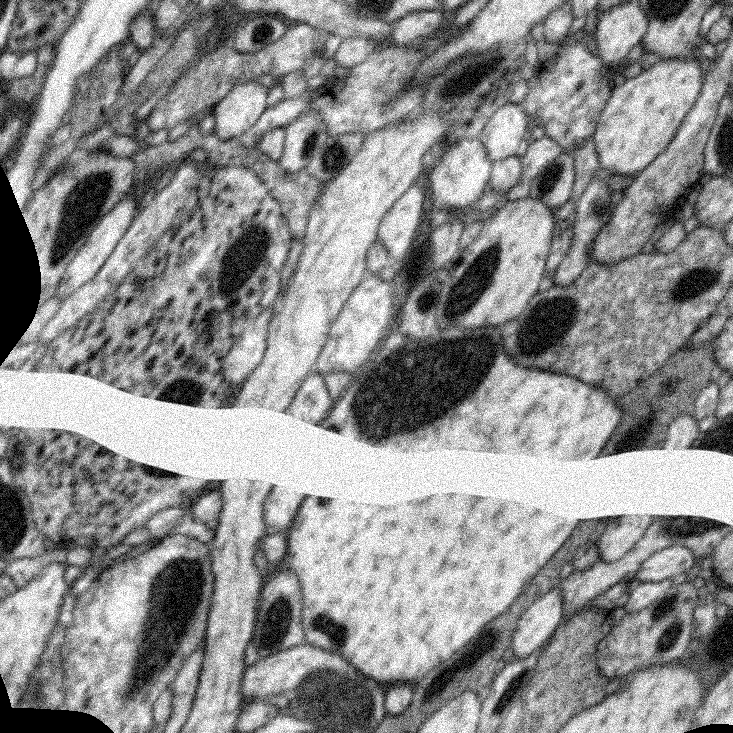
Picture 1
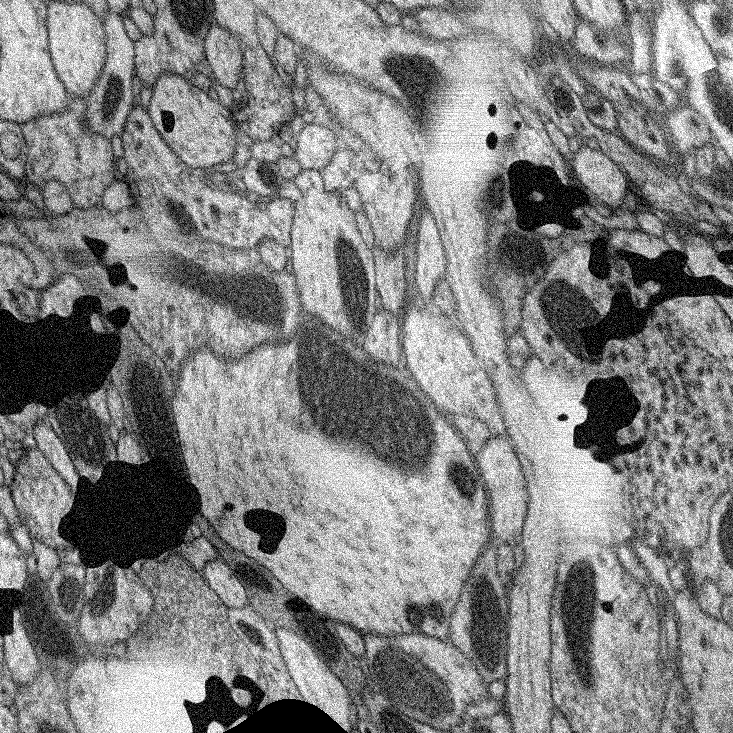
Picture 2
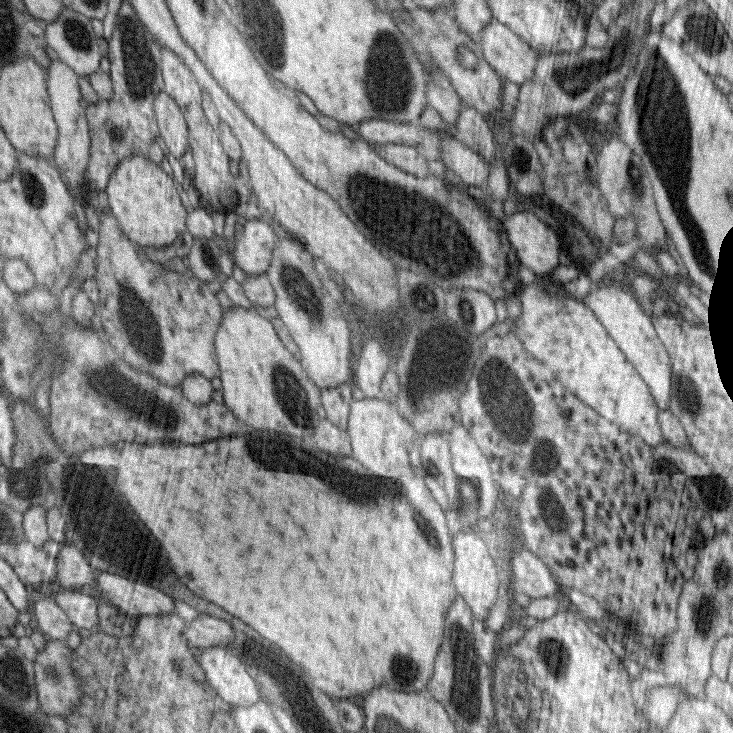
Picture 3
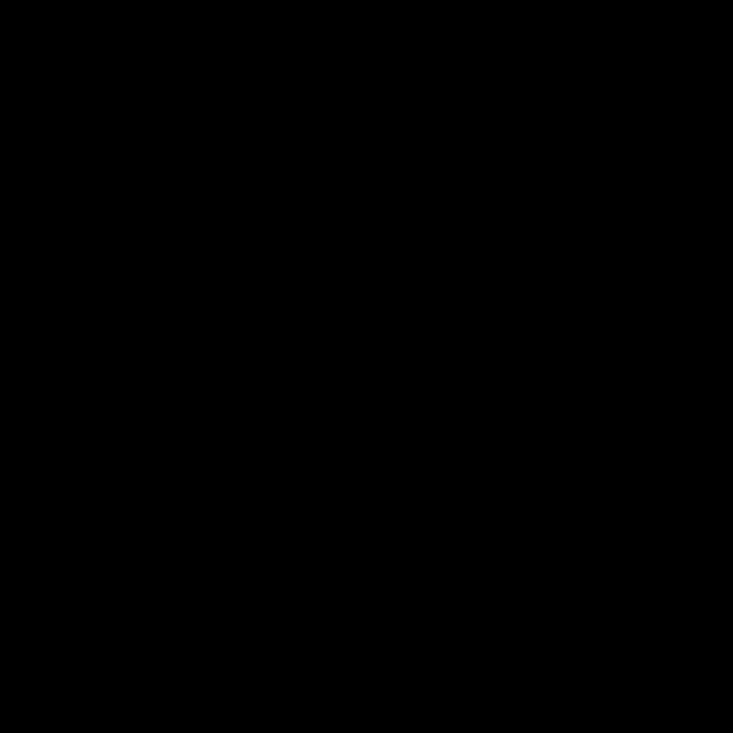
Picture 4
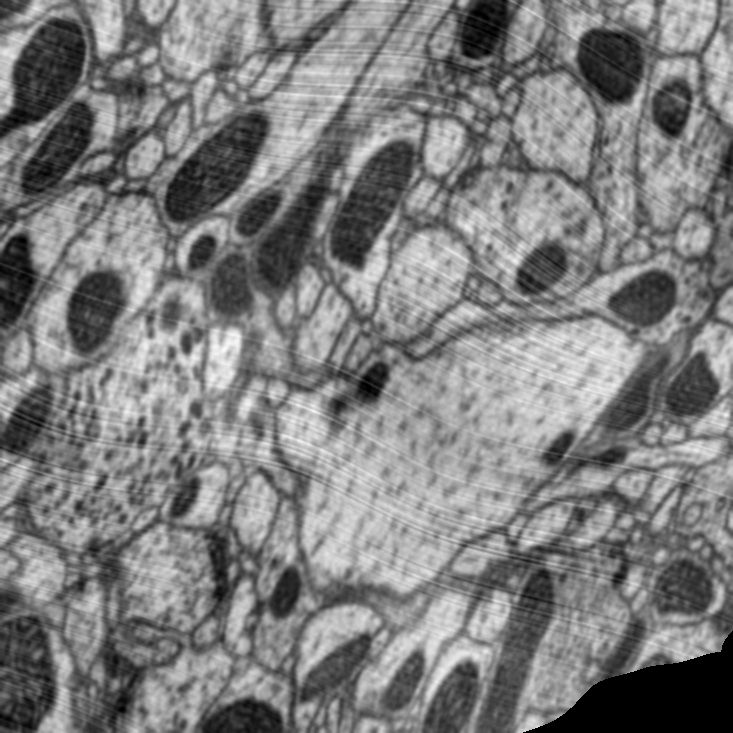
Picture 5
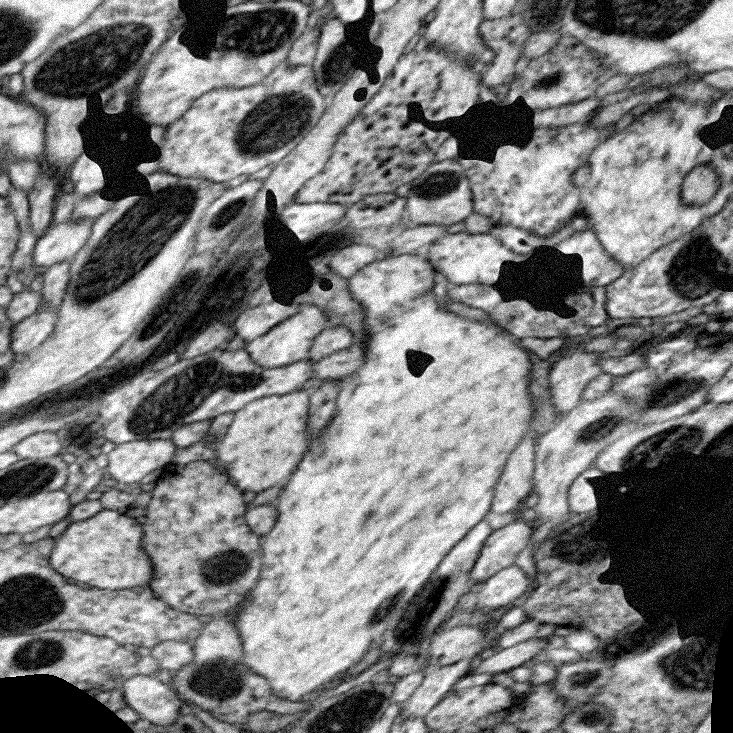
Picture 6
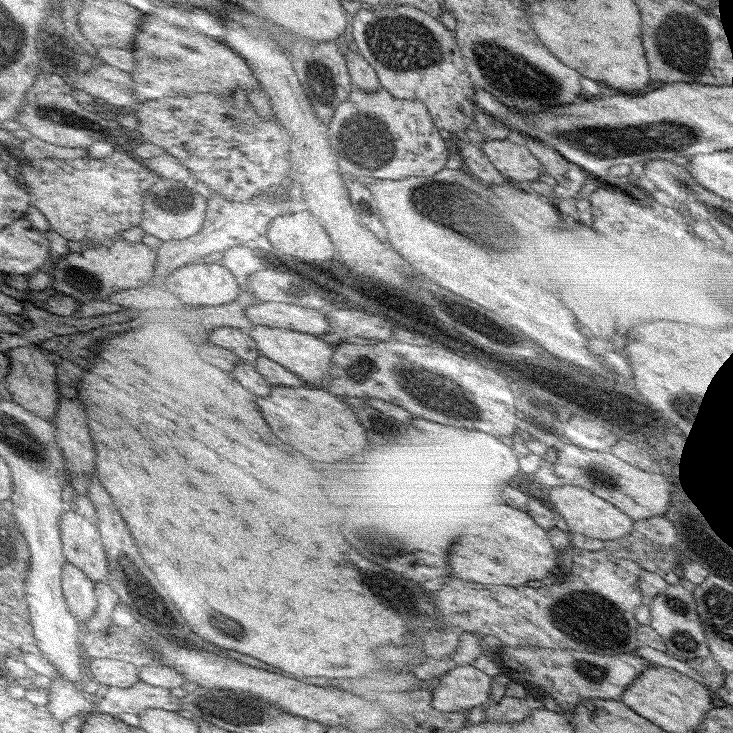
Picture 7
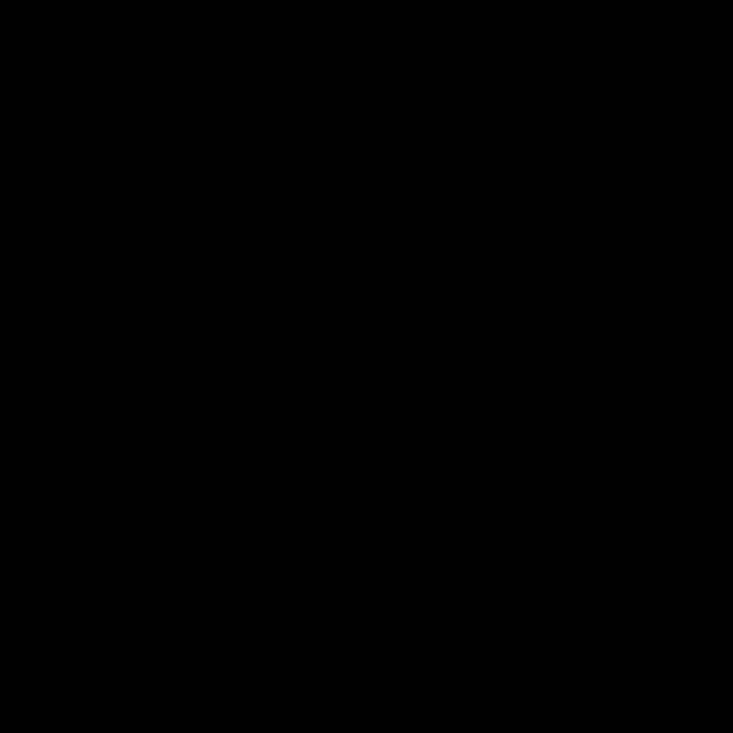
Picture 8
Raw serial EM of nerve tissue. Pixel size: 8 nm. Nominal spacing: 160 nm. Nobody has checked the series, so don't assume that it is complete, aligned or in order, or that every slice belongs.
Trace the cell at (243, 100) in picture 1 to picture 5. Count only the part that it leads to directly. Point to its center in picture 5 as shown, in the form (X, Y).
(143, 159)

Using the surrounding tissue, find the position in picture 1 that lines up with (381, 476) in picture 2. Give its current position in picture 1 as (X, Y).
(401, 439)

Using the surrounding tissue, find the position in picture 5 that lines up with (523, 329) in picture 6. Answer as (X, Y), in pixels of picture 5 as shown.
(325, 556)

